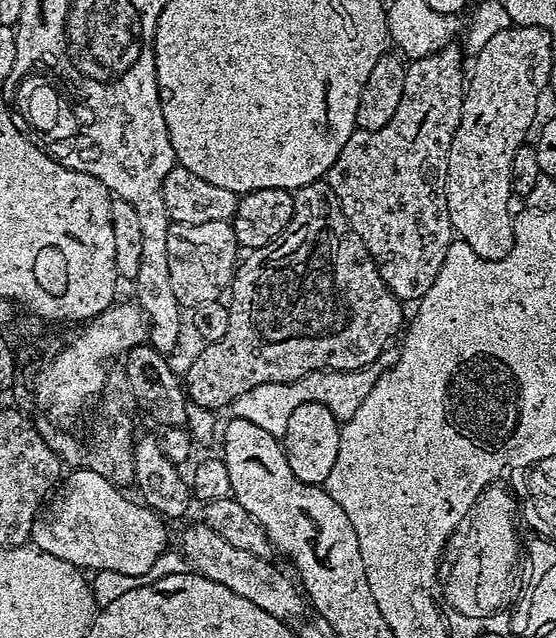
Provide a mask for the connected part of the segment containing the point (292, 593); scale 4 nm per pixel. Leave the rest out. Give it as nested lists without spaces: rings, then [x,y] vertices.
[[[206,524],[187,526],[183,530],[183,547],[181,553],[188,559],[194,573],[204,574],[217,584],[225,584],[237,596],[245,596],[257,608],[269,612],[269,616],[277,616],[284,620],[292,620],[305,606],[305,594],[298,585],[295,586],[274,566],[274,561],[258,558],[253,552],[244,552],[242,548],[233,548],[229,540],[221,540],[217,532],[213,532]]]

